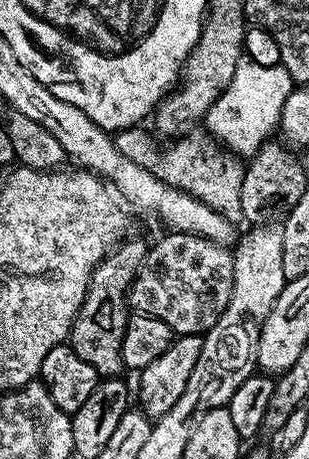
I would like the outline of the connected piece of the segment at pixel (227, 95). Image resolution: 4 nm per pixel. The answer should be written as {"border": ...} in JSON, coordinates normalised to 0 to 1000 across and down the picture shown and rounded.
{"border":[[[780,126],[744,187],[731,187],[731,196],[673,242],[667,272],[741,333],[777,344],[812,344],[883,294],[877,288],[896,285],[913,231],[948,190],[942,166],[919,146],[835,144],[835,135]]]}

